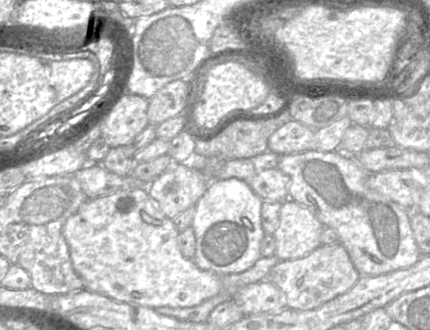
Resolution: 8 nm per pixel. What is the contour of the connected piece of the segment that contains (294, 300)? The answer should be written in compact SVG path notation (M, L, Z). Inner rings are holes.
M340 243L320 245L302 258L280 261L266 276L283 294L286 307L296 310L317 308L348 291L359 279L345 247Z

